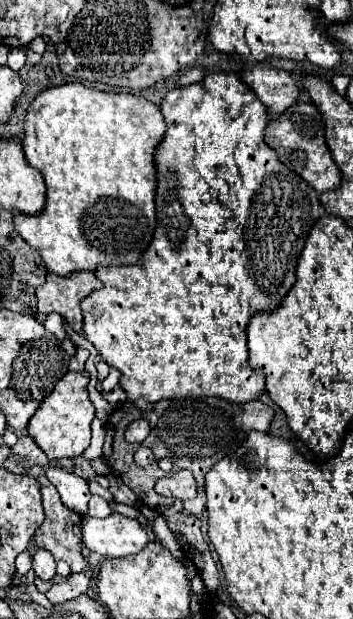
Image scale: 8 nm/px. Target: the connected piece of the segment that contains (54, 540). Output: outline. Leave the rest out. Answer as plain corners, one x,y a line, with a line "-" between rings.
31,467
29,469
29,475
31,477
35,477
35,479
39,479
39,483
41,483
41,497
43,497
43,509
45,509
45,521
43,521
43,525
37,529
37,533
35,533
35,543
37,543
37,547
45,547
45,549
49,549
51,553
53,553
53,557
57,559
57,561
65,561
65,563
69,563
69,567
71,567
71,571
73,573
79,573
79,571
83,571
85,567
87,567
87,559
85,559
85,555
83,555
83,551
81,551
81,545
83,545
83,541
81,541
81,525
83,525
83,515
79,515
77,511
73,511
73,509
69,509
69,507
65,507
63,505
63,501
61,501
61,497
59,497
59,493
57,493
57,489
49,483
49,479
45,477
45,469
43,467

